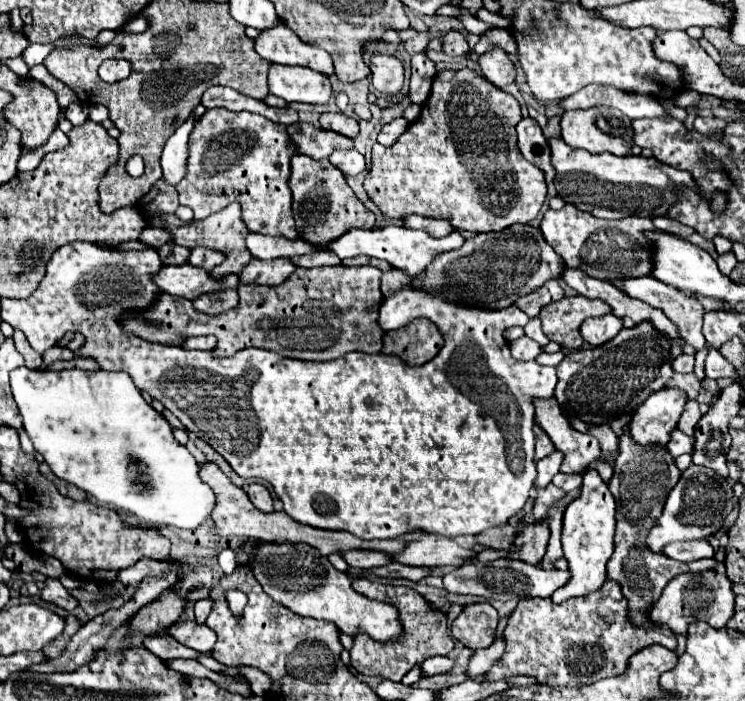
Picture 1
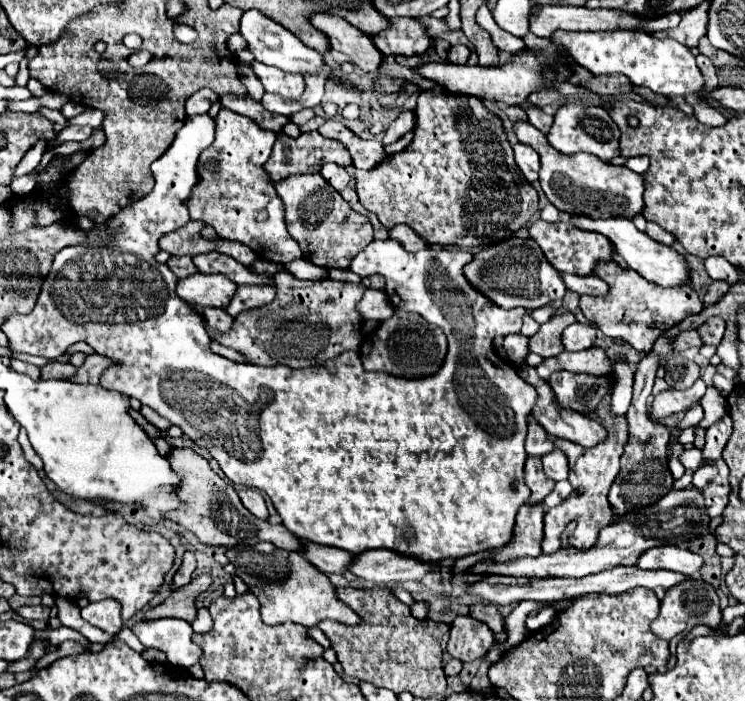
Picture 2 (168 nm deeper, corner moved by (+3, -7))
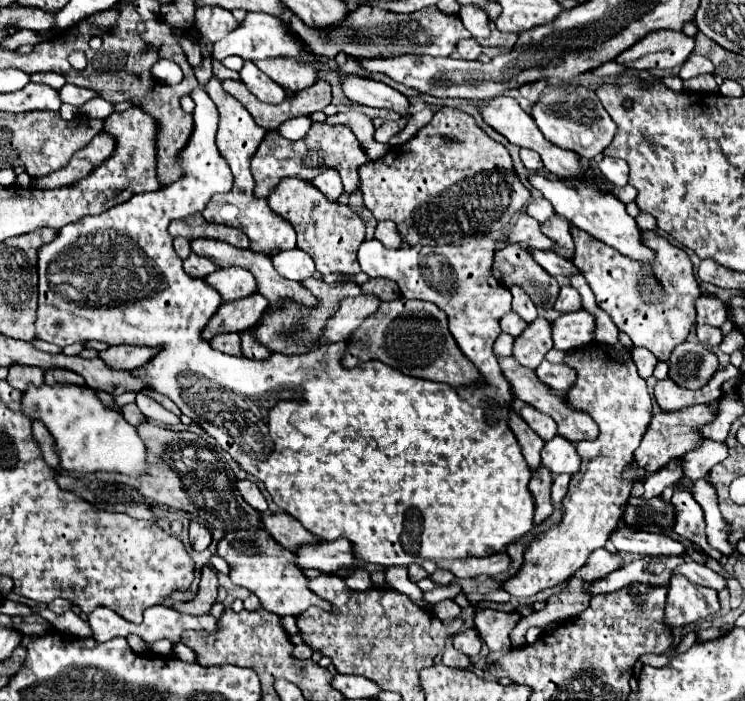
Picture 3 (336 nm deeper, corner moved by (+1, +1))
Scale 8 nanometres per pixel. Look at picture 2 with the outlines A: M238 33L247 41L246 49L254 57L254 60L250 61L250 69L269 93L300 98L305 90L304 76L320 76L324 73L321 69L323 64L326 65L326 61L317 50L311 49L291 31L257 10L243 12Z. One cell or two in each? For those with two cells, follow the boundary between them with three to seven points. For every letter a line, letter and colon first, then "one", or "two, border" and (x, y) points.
A: two, border (254, 60), (256, 59), (267, 65), (280, 68), (285, 72), (292, 72), (303, 76)

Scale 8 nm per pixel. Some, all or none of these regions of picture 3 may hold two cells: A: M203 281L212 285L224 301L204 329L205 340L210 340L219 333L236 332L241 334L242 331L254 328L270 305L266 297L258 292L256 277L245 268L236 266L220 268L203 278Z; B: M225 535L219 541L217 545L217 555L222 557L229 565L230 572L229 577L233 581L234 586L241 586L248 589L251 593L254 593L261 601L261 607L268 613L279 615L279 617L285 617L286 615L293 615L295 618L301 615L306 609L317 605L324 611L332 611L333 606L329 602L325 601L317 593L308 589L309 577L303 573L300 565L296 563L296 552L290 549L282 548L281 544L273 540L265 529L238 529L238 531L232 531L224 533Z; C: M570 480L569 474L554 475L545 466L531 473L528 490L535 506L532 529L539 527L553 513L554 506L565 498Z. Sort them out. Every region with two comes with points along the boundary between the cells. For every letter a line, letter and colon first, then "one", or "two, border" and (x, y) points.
A: two, border (257, 292), (237, 300), (227, 300), (224, 302)
B: one
C: two, border (554, 475), (549, 494), (550, 501), (554, 505)

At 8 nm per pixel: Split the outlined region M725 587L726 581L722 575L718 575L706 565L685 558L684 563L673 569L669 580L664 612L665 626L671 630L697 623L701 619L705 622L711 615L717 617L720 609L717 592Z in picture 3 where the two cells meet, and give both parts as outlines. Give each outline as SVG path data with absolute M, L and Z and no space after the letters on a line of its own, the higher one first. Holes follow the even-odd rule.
M685 558L684 563L673 569L672 576L674 575L684 575L689 581L715 589L718 592L727 587L722 575L718 575L706 565L701 565L701 563L696 563L688 558Z
M684 575L669 580L664 612L665 626L669 629L686 627L707 617L717 617L720 606L718 591L689 581Z

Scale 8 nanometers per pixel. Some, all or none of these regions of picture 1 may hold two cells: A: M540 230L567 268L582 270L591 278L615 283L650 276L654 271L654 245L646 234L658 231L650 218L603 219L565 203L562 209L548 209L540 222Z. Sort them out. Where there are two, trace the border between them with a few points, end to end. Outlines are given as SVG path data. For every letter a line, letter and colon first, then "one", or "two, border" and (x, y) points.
A: one

